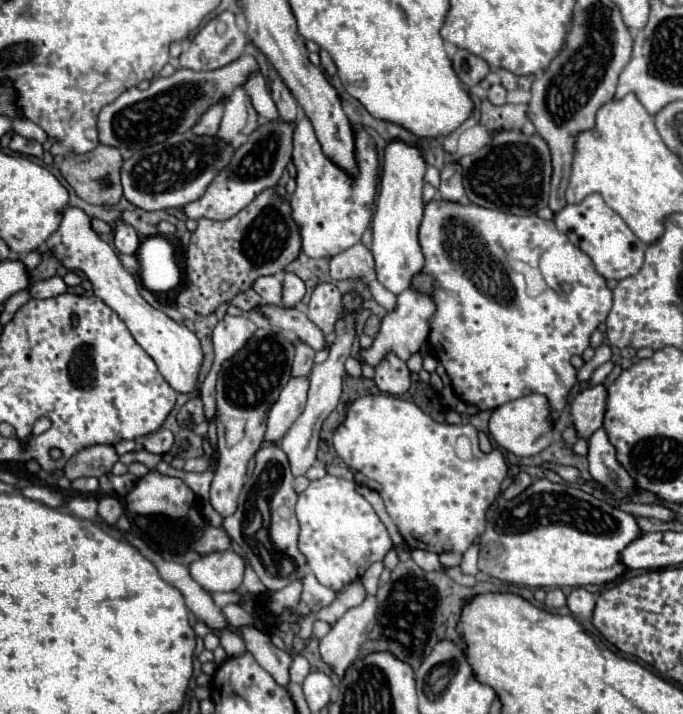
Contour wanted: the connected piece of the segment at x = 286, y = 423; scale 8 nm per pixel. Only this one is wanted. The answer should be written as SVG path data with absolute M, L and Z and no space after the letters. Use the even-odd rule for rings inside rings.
M291 378L287 386L281 390L277 402L271 406L267 416L267 432L265 432L267 442L279 442L291 428L291 424L297 420L297 416L303 412L307 400L307 388L309 388L307 378Z

